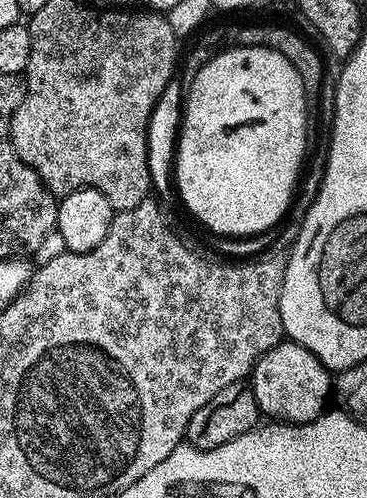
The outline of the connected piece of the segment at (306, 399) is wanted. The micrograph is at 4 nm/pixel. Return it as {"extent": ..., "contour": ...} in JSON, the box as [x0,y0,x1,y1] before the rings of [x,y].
{"extent":[248,340,332,424],"contour":[[[283,340],[275,344],[268,352],[258,358],[258,363],[248,379],[254,389],[256,404],[267,419],[282,424],[309,424],[325,414],[332,398],[332,374],[325,364],[308,348],[300,344]]]}

